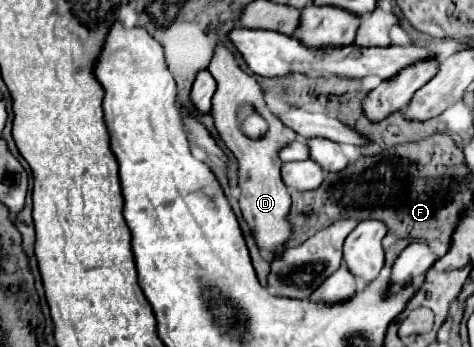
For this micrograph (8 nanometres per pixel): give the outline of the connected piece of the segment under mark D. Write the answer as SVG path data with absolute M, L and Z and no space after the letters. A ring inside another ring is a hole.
M220 43L216 47L214 59L212 59L208 71L212 73L212 77L216 79L216 85L218 85L216 93L212 97L212 111L210 111L212 119L214 119L214 127L218 131L220 141L224 143L224 147L238 161L238 187L240 187L242 215L244 215L246 223L254 229L254 237L256 237L258 247L268 249L274 255L278 255L282 251L282 245L290 237L290 223L286 221L286 215L290 209L290 193L280 179L282 161L278 159L276 153L286 143L292 143L294 139L298 139L298 135L292 129L284 127L280 123L280 119L276 119L270 113L270 109L264 105L262 93L254 91L254 79L236 65L232 51L224 43ZM248 105L254 105L254 111L258 115L262 115L268 123L268 131L262 139L250 139L240 131L238 109L248 107Z

